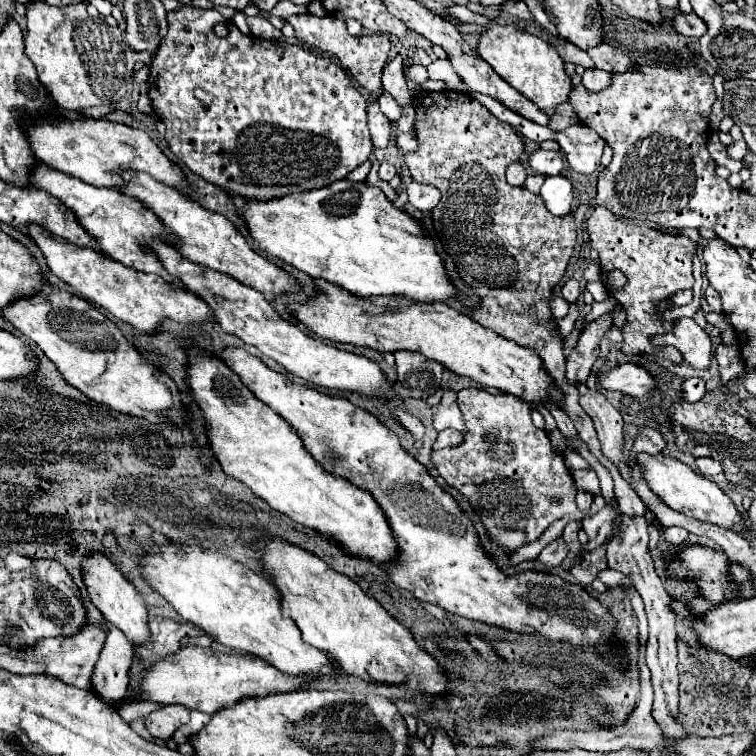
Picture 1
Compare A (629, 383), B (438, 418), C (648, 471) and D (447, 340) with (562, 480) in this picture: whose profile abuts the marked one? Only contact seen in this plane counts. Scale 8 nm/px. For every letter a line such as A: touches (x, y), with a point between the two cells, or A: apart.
A: apart
B: touches (461, 412)
C: apart
D: touches (517, 397)

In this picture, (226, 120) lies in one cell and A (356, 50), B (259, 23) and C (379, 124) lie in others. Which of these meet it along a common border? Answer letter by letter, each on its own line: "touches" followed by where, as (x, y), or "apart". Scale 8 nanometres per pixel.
A: touches (305, 45)
B: touches (263, 37)
C: touches (368, 127)

